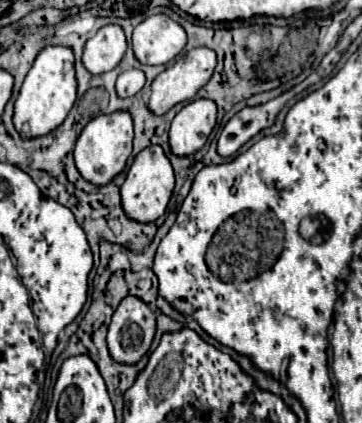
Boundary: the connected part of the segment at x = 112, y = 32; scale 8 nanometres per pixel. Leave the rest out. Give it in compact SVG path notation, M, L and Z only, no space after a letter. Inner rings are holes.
M105 25L85 43L81 63L91 75L101 75L119 65L125 49L127 39L123 29L119 25Z

